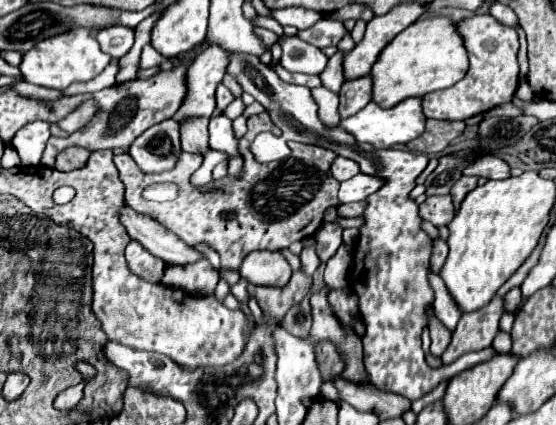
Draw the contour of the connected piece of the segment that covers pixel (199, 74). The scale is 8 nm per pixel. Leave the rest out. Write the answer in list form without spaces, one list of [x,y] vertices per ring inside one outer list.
[[[208,47],[190,67],[186,75],[186,97],[172,117],[176,123],[196,117],[212,117],[216,107],[214,91],[222,81],[228,65],[228,53],[220,47]]]

